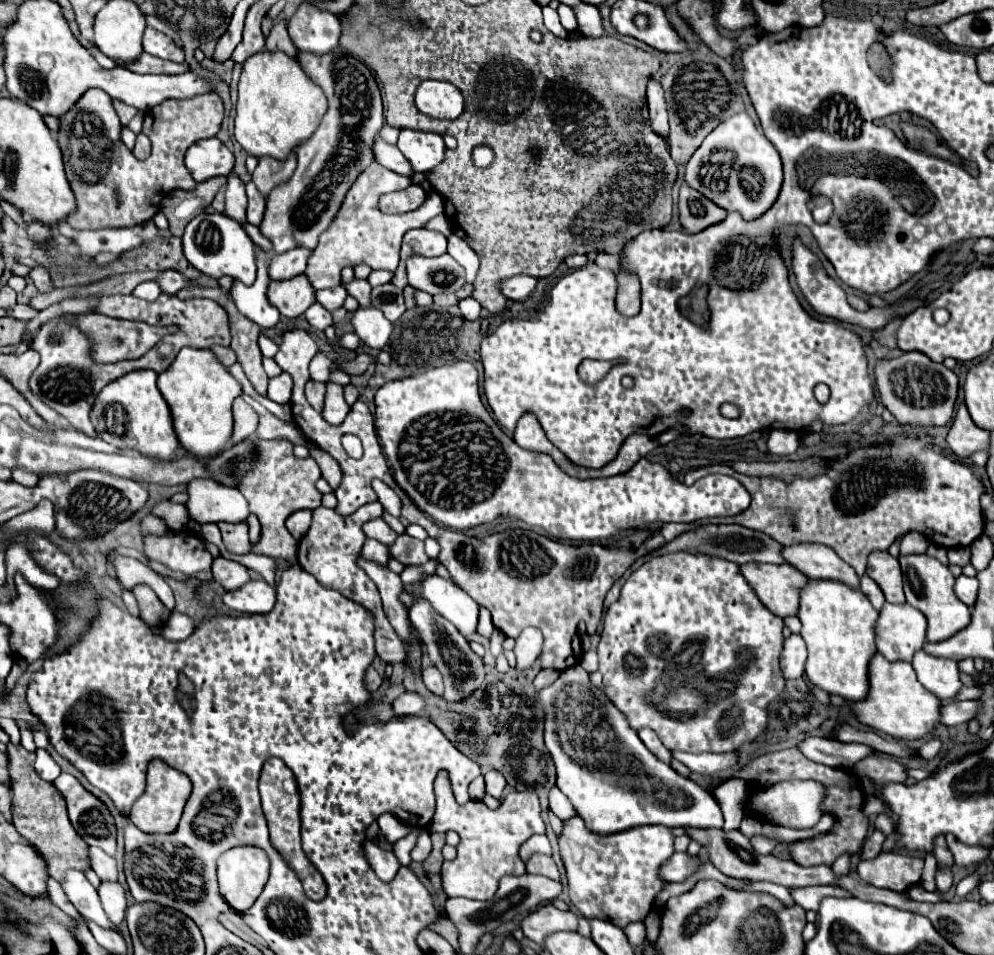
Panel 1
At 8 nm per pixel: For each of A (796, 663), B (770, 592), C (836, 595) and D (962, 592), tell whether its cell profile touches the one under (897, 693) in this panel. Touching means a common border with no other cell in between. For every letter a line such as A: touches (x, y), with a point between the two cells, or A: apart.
A: apart
B: apart
C: touches (868, 681)
D: apart

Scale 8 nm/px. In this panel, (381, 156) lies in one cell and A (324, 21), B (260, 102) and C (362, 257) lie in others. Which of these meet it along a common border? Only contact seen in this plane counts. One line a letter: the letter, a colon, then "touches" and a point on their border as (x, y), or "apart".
A: apart
B: apart
C: touches (392, 170)

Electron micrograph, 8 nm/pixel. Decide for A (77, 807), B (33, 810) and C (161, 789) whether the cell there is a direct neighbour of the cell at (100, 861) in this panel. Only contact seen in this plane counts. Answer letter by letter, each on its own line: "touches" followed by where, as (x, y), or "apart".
A: touches (103, 850)
B: touches (89, 857)
C: apart

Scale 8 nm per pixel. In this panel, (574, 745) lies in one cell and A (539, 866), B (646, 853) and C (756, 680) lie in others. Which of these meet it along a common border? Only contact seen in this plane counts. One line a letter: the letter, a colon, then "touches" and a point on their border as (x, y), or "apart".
A: apart
B: touches (618, 831)
C: touches (619, 710)

